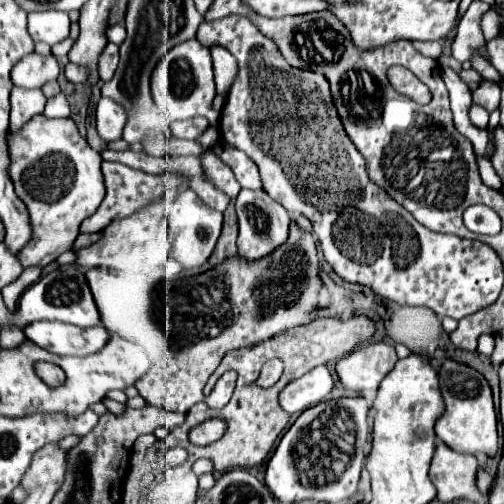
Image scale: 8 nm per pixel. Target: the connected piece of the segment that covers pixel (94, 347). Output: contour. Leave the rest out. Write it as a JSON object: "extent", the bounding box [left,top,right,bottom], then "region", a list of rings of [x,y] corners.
{"extent":[24,321,110,355],"region":[[[34,321],[32,325],[26,325],[24,333],[36,345],[60,355],[96,353],[110,337],[102,325],[80,329],[62,321]]]}

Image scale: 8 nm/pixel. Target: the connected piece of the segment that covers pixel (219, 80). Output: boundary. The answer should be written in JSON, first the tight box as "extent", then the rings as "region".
{"extent":[210,47,236,95],"region":[[[214,47],[210,51],[212,51],[212,63],[214,63],[216,91],[224,95],[228,91],[228,85],[232,85],[232,77],[236,77],[236,59],[220,47]]]}

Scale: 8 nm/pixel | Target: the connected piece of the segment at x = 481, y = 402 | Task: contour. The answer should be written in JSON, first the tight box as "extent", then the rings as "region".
{"extent":[436,359,498,457],"region":[[[448,359],[440,371],[440,389],[446,403],[446,413],[436,423],[436,437],[444,441],[450,449],[458,453],[484,453],[494,457],[498,451],[498,431],[496,431],[496,413],[492,403],[492,389],[482,373]]]}

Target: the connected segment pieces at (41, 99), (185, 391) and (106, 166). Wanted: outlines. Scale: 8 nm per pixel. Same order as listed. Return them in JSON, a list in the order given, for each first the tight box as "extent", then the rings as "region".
[{"extent":[10,87,46,133],"region":[[[14,87],[10,101],[12,101],[12,109],[10,109],[10,131],[12,133],[20,131],[34,115],[42,113],[46,105],[46,97],[38,89],[24,91],[24,89]]]},{"extent":[138,223,324,411],"region":[[[296,223],[290,225],[288,239],[266,257],[250,261],[240,255],[234,255],[226,257],[216,267],[188,279],[160,281],[154,287],[152,315],[154,321],[160,325],[162,333],[166,335],[170,347],[170,363],[154,365],[144,377],[140,377],[138,393],[152,405],[168,407],[170,411],[188,411],[202,399],[202,389],[208,377],[218,369],[220,361],[228,351],[254,347],[260,341],[268,341],[278,333],[314,321],[322,311],[318,303],[322,287],[324,283],[320,279],[320,261],[316,255],[316,243],[312,239],[312,233],[300,229]]]},{"extent":[80,161,160,233],"region":[[[102,161],[102,173],[104,173],[104,179],[106,179],[106,181],[104,181],[104,183],[106,183],[106,197],[104,197],[102,205],[96,209],[96,213],[82,221],[80,233],[98,233],[98,231],[102,231],[106,225],[110,225],[114,219],[122,219],[122,217],[132,215],[132,213],[138,211],[140,207],[148,205],[146,195],[152,197],[150,193],[146,193],[146,187],[148,187],[148,191],[152,191],[152,187],[158,187],[158,185],[160,185],[160,175],[146,175],[144,171],[132,169],[132,167],[122,165],[122,163]]]}]

